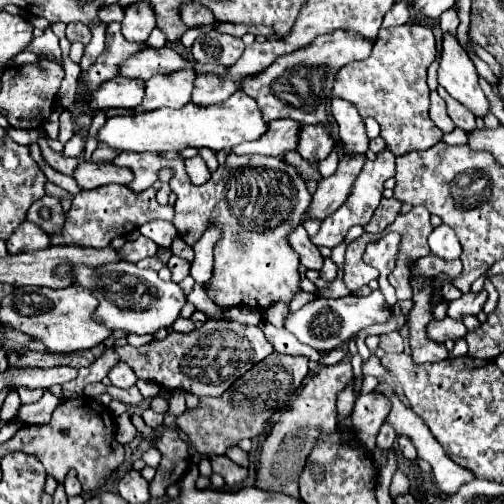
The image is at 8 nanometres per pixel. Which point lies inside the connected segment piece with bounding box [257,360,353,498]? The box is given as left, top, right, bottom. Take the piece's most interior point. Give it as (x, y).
(284, 454)

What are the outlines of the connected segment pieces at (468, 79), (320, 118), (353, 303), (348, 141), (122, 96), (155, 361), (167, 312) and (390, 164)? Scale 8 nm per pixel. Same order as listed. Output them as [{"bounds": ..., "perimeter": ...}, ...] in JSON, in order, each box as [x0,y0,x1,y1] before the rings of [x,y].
[{"bounds":[439,34,489,116],"perimeter":[[[443,34],[443,50],[439,58],[439,84],[475,116],[489,112],[489,100],[477,84],[477,70],[465,48],[451,34]]]},{"bounds":[239,30,371,130],"perimeter":[[[337,30],[333,34],[317,38],[317,42],[311,42],[301,50],[277,58],[269,68],[261,70],[259,74],[245,76],[239,84],[241,90],[259,104],[265,122],[271,122],[275,118],[291,118],[303,124],[325,122],[325,126],[331,130],[325,114],[327,106],[319,106],[319,100],[329,98],[337,70],[353,60],[365,60],[371,54],[371,46],[371,42],[361,40],[361,36],[349,30]]]},{"bounds":[285,290,393,352],"perimeter":[[[379,290],[371,292],[369,296],[355,296],[349,294],[345,298],[315,298],[311,304],[303,306],[295,314],[289,314],[285,320],[285,328],[297,336],[299,342],[313,346],[319,352],[329,352],[337,346],[343,346],[349,338],[357,336],[357,332],[373,326],[373,324],[387,324],[393,318],[393,310],[387,306],[383,294]]]},{"bounds":[331,98,369,154],"perimeter":[[[331,98],[331,112],[339,124],[341,148],[355,154],[365,154],[369,148],[369,138],[365,134],[363,118],[359,116],[357,108],[341,98]]]},{"bounds":[89,78,145,110],"perimeter":[[[113,78],[101,86],[101,90],[89,96],[89,106],[93,110],[103,108],[133,108],[141,104],[145,82],[137,78]]]},{"bounds":[113,320,273,396],"perimeter":[[[207,320],[201,328],[195,328],[189,334],[179,334],[171,332],[163,340],[153,340],[151,344],[143,344],[139,348],[135,346],[113,346],[115,354],[119,356],[121,362],[129,364],[137,378],[143,380],[153,380],[159,386],[167,390],[185,390],[197,396],[221,396],[239,376],[243,376],[251,366],[273,354],[273,346],[267,342],[259,326],[241,326],[237,322],[227,322],[227,320]]]},{"bounds":[57,262,185,334],"perimeter":[[[107,262],[105,266],[57,266],[61,278],[73,276],[75,284],[91,292],[97,290],[99,306],[93,312],[93,320],[103,324],[109,330],[123,330],[125,334],[153,334],[159,328],[167,328],[179,316],[181,306],[185,304],[185,294],[175,282],[159,280],[155,270],[141,270],[129,262]]]},{"bounds":[311,148,395,248],"perimeter":[[[385,148],[385,150],[381,150],[381,152],[377,154],[375,160],[365,160],[365,164],[363,164],[359,176],[355,178],[355,182],[353,182],[353,186],[351,186],[351,192],[349,192],[347,200],[345,200],[331,216],[327,216],[327,218],[321,222],[321,230],[319,230],[317,236],[313,236],[311,242],[313,242],[315,246],[333,248],[333,246],[337,246],[339,242],[343,242],[343,238],[347,236],[347,232],[349,232],[351,226],[355,226],[355,224],[365,226],[365,224],[369,222],[369,218],[373,216],[375,208],[379,206],[381,198],[383,198],[383,190],[385,190],[383,182],[385,182],[387,178],[391,178],[393,174],[395,174],[395,154],[393,154],[391,150]]]}]

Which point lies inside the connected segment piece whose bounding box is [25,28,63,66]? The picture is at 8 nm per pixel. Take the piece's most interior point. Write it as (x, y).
(47, 44)

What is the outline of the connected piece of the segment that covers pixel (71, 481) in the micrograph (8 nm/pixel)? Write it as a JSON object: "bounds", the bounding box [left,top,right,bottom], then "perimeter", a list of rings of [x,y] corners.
{"bounds":[63,470,81,496],"perimeter":[[[69,470],[69,476],[65,478],[63,486],[65,486],[65,492],[67,492],[69,496],[81,494],[81,484],[79,484],[79,480],[77,480],[77,476],[75,476],[75,470]]]}

